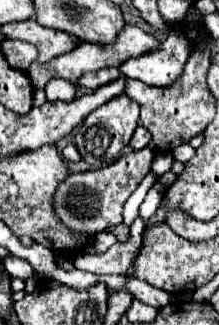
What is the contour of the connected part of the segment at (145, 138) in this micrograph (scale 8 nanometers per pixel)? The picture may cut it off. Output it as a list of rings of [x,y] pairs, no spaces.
[[[137,126],[137,130],[135,130],[135,134],[133,134],[133,138],[131,138],[129,144],[131,144],[133,150],[141,150],[141,148],[145,148],[149,142],[151,142],[151,134],[147,132],[147,128]]]

